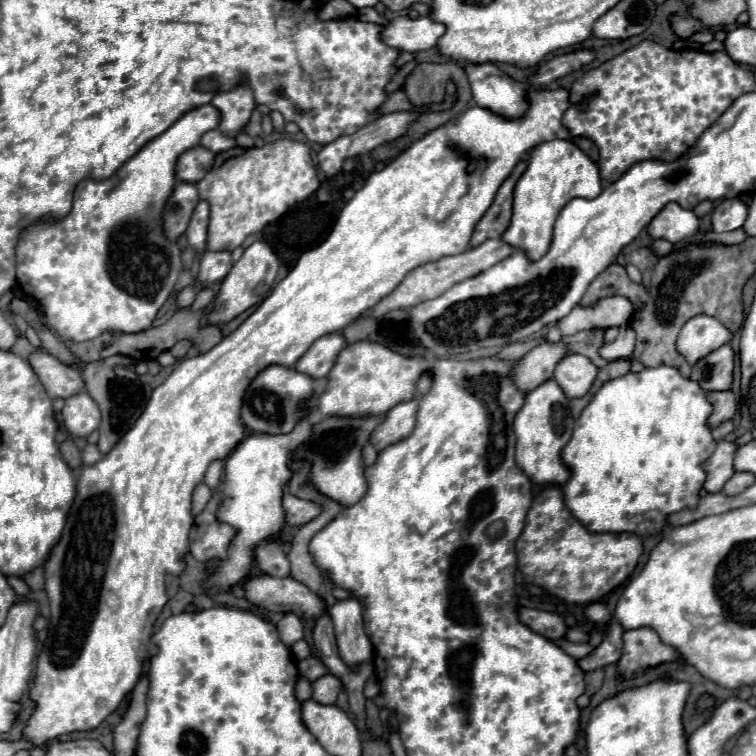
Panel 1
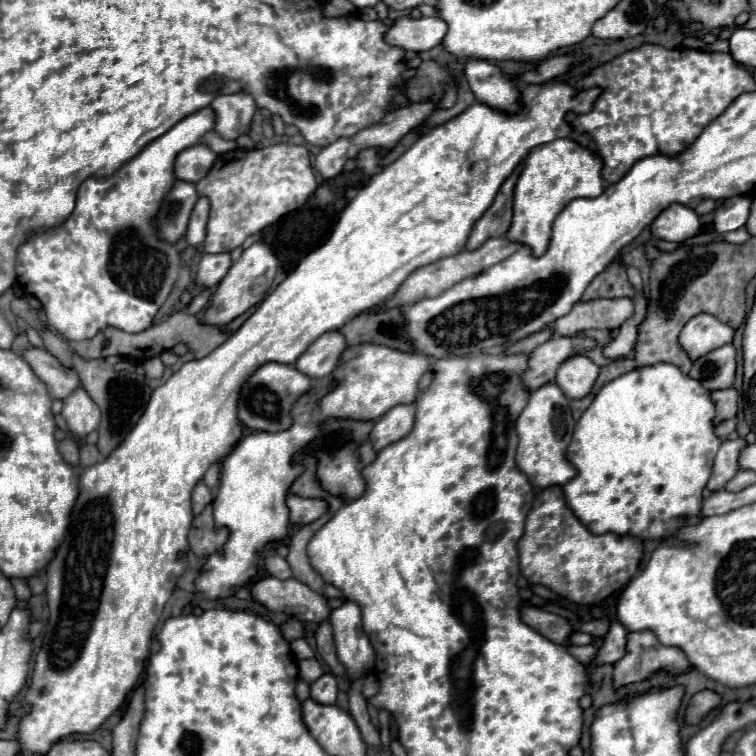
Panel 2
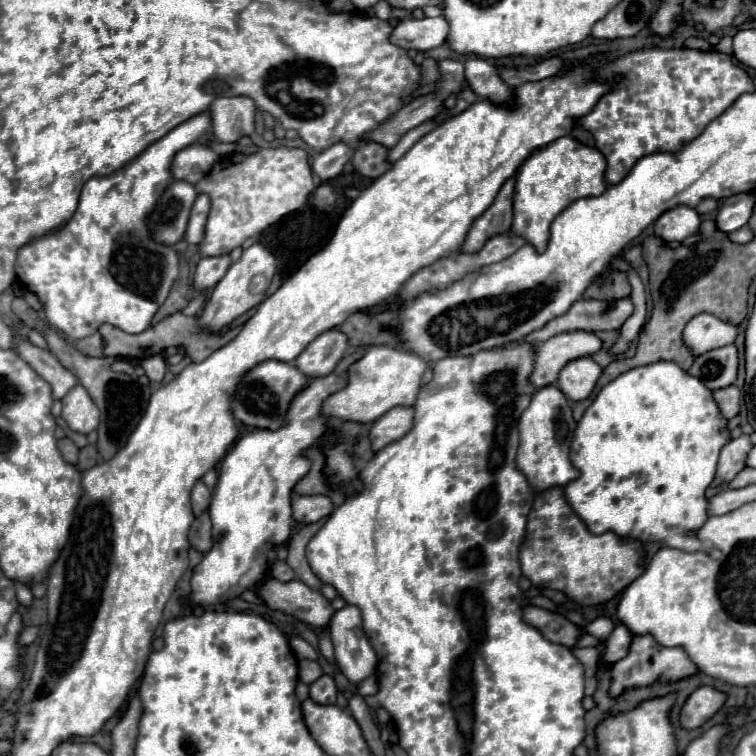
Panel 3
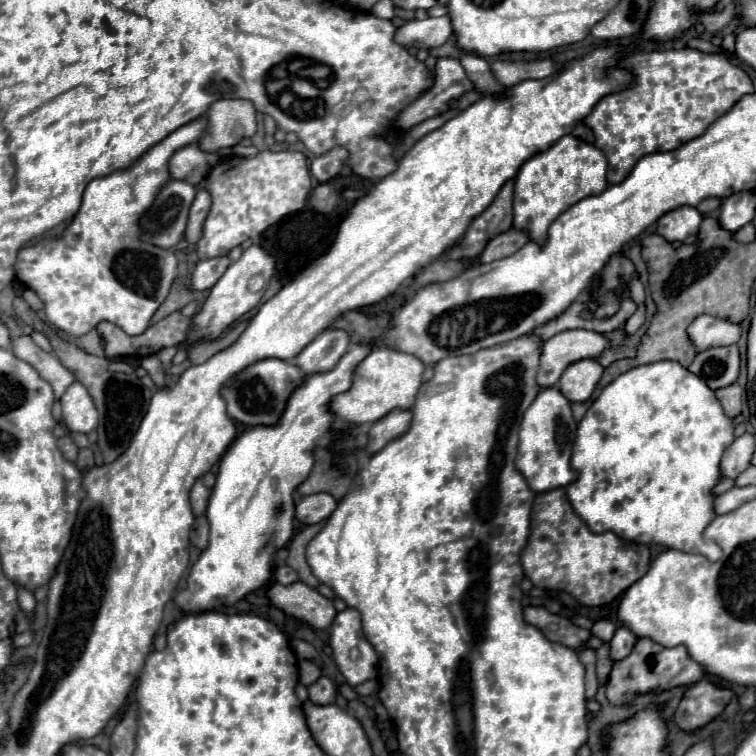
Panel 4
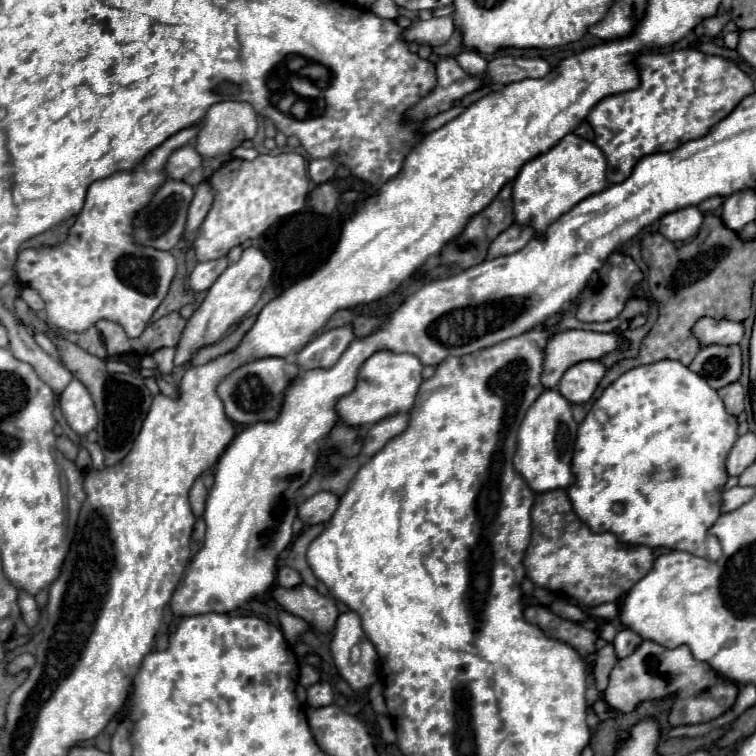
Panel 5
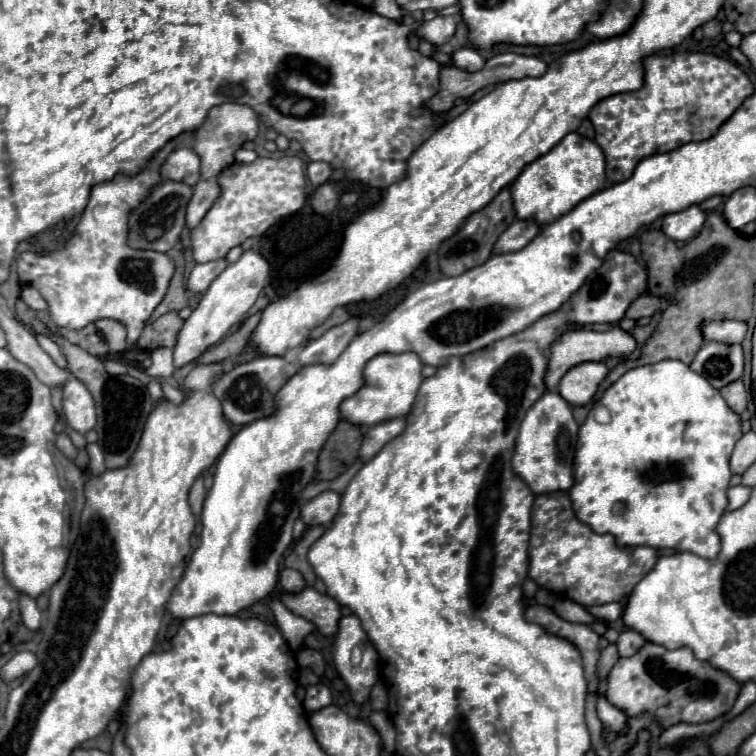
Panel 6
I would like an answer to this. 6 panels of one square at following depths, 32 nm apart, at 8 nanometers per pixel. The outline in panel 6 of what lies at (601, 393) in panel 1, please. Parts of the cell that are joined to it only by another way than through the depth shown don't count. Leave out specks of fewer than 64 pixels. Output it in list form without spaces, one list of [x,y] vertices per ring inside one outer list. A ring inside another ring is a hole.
[[[662,360],[650,366],[638,366],[628,370],[624,376],[620,376],[598,400],[598,406],[606,406],[610,410],[612,420],[608,424],[598,424],[594,420],[594,414],[590,412],[584,420],[584,424],[578,430],[578,442],[576,442],[576,454],[574,454],[574,484],[568,490],[572,506],[576,516],[588,524],[594,532],[610,532],[612,536],[616,536],[616,542],[620,546],[652,546],[652,548],[670,548],[670,550],[686,550],[692,552],[696,556],[702,558],[716,558],[720,554],[720,538],[716,536],[716,524],[720,520],[720,516],[724,514],[724,504],[728,504],[728,500],[724,500],[724,492],[728,490],[728,482],[730,482],[730,468],[728,468],[728,456],[732,454],[732,448],[736,444],[736,440],[740,440],[742,432],[740,432],[740,416],[734,414],[728,404],[724,402],[724,398],[720,396],[720,392],[716,388],[712,388],[708,384],[708,380],[704,380],[704,376],[692,372],[684,362],[680,360]],[[652,466],[656,466],[660,470],[660,474],[656,478],[648,478],[644,476]],[[672,468],[678,468],[682,472],[680,478],[670,478],[672,476]]]

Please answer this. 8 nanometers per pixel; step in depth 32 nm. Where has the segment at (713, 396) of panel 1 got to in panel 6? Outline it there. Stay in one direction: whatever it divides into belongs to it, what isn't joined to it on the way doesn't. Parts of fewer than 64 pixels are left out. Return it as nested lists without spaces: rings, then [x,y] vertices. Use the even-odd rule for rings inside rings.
[[[736,380],[736,382],[720,388],[720,394],[722,394],[722,398],[726,400],[726,404],[728,404],[728,408],[732,412],[742,414],[746,410],[746,398],[748,398],[748,394],[746,394],[746,388],[744,388],[742,380]]]

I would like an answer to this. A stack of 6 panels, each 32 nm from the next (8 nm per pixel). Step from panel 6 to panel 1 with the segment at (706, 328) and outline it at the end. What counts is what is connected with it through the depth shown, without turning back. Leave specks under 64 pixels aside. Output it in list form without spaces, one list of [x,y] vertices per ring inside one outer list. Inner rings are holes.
[[[694,316],[680,330],[676,350],[684,360],[694,366],[698,360],[708,356],[730,340],[730,332],[712,316]]]

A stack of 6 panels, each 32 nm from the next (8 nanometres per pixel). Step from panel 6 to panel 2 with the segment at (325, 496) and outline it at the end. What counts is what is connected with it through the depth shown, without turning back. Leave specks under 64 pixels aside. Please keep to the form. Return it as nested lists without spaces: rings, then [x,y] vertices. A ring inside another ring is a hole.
[[[294,494],[286,496],[286,506],[290,510],[290,524],[298,524],[298,526],[310,524],[326,512],[324,500],[310,500],[310,498],[294,496]]]

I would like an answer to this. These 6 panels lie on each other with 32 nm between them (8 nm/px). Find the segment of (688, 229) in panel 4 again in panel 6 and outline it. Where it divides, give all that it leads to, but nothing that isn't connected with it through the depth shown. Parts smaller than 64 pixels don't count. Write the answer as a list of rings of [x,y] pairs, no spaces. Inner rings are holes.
[[[690,206],[682,212],[666,214],[662,220],[662,232],[674,242],[686,242],[694,238],[706,220],[706,212],[698,206]]]

